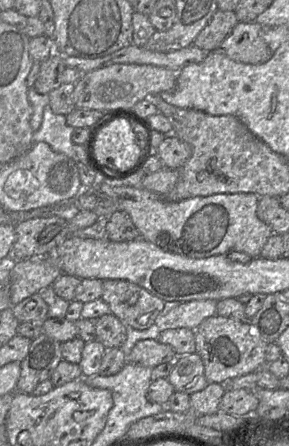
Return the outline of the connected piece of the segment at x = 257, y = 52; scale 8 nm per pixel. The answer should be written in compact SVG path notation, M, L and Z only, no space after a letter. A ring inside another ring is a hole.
M238 22L222 42L221 50L231 59L247 64L261 64L272 57L264 41L264 27L257 22Z

